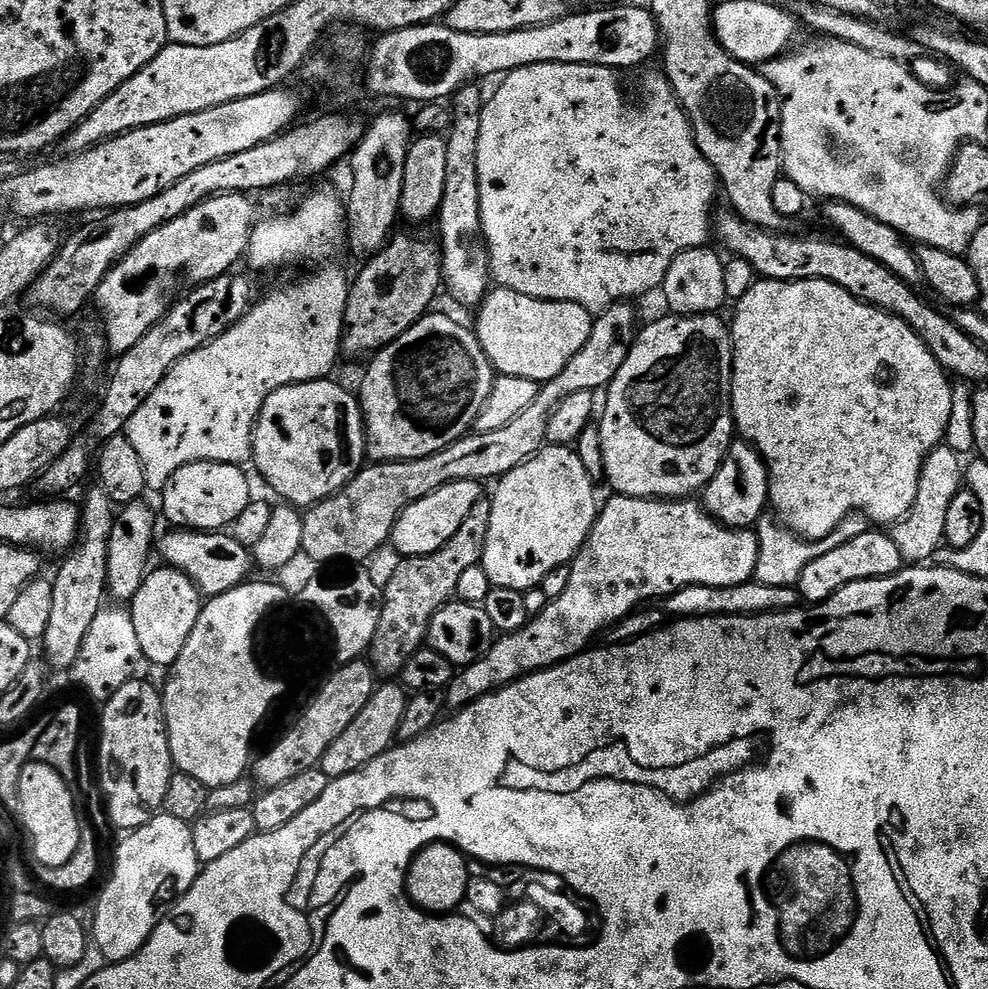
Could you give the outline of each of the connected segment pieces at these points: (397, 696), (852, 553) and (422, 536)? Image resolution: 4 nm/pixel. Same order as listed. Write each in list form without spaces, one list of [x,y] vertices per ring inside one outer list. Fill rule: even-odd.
[[[381,683],[373,692],[370,702],[362,706],[362,714],[358,714],[358,718],[354,718],[354,722],[350,722],[350,726],[346,726],[346,730],[342,730],[340,737],[328,747],[326,754],[322,754],[318,765],[322,774],[326,774],[329,780],[354,774],[354,770],[374,762],[374,758],[393,747],[397,743],[398,726],[408,705],[408,697],[409,693],[399,683]]]
[[[869,530],[858,534],[858,538],[850,538],[850,542],[842,542],[842,546],[810,562],[810,566],[802,570],[798,596],[809,605],[825,604],[834,594],[838,594],[838,590],[842,590],[842,586],[850,586],[850,582],[890,578],[898,574],[905,564],[902,550],[898,550],[898,542],[894,542],[892,535],[884,530]]]
[[[459,480],[434,490],[434,494],[418,502],[409,504],[394,526],[390,537],[391,547],[396,547],[401,552],[399,555],[404,558],[434,554],[439,548],[446,546],[446,542],[450,542],[454,534],[458,534],[458,526],[466,522],[466,514],[470,514],[474,502],[482,498],[480,488],[482,484],[479,480]]]

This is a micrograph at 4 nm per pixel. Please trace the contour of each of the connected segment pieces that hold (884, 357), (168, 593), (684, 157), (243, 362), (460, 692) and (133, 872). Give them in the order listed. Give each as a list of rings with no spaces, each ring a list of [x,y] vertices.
[[[760,278],[741,300],[735,301],[734,308],[736,317],[730,320],[732,419],[735,431],[760,451],[764,463],[768,465],[768,502],[775,519],[801,540],[826,538],[848,516],[857,514],[876,526],[892,526],[903,520],[918,498],[920,467],[924,465],[924,457],[945,443],[954,387],[949,373],[944,371],[934,354],[930,354],[922,338],[918,338],[918,334],[914,334],[914,330],[898,317],[883,312],[881,308],[863,304],[842,290],[842,286],[834,286],[834,282],[825,280]]]
[[[160,566],[160,569],[149,571],[145,576],[138,594],[130,601],[130,611],[134,622],[134,631],[138,634],[138,646],[142,646],[142,654],[147,663],[165,664],[171,666],[182,654],[190,634],[194,634],[194,626],[200,617],[202,593],[196,589],[196,584],[184,572],[176,568]]]
[[[539,64],[538,66],[526,66],[513,72],[507,73],[499,81],[500,89],[496,92],[496,97],[492,101],[485,103],[480,110],[480,141],[478,142],[478,178],[480,179],[480,209],[484,212],[482,221],[482,236],[490,245],[489,264],[493,277],[496,277],[497,285],[501,288],[509,288],[518,294],[532,296],[535,300],[565,300],[574,302],[578,306],[585,308],[587,312],[599,314],[605,312],[611,304],[631,301],[631,296],[644,296],[647,292],[652,292],[661,287],[666,278],[666,270],[670,270],[670,262],[678,258],[680,252],[685,252],[691,248],[702,248],[709,243],[714,232],[714,209],[716,204],[716,192],[718,196],[718,181],[716,172],[710,166],[710,162],[698,150],[692,123],[688,121],[688,115],[680,101],[676,99],[674,90],[668,82],[668,77],[663,74],[652,76],[644,84],[644,108],[635,108],[632,104],[624,101],[624,92],[620,89],[620,80],[615,71],[602,66],[590,66],[589,64]]]
[[[320,268],[317,272],[310,273],[305,280],[298,281],[297,284],[292,284],[289,288],[280,288],[277,292],[270,293],[265,300],[263,298],[257,299],[250,311],[237,324],[230,326],[230,330],[226,334],[222,334],[219,340],[215,340],[214,343],[206,348],[198,349],[194,354],[186,354],[186,358],[179,360],[168,371],[166,378],[162,378],[158,390],[154,390],[154,394],[150,394],[150,398],[146,398],[146,402],[142,402],[142,406],[138,406],[138,414],[134,414],[134,418],[130,418],[126,429],[130,446],[134,446],[134,450],[138,450],[138,458],[142,458],[142,470],[146,474],[146,482],[149,489],[163,490],[178,469],[194,462],[222,462],[223,464],[244,466],[251,461],[252,431],[256,428],[256,419],[266,402],[266,398],[270,398],[270,394],[274,394],[274,390],[282,390],[291,384],[323,380],[333,375],[332,367],[335,366],[336,359],[342,356],[344,303],[348,300],[349,284],[349,277],[344,277],[342,269]]]
[[[619,494],[609,495],[609,500],[603,501],[602,507],[599,509],[596,517],[596,525],[590,530],[590,534],[586,538],[586,542],[580,548],[580,552],[576,555],[576,559],[570,565],[570,583],[567,584],[566,590],[562,590],[562,594],[558,594],[556,600],[550,600],[546,606],[546,610],[542,610],[542,614],[531,617],[528,623],[521,629],[514,630],[513,633],[506,633],[499,638],[493,639],[491,650],[482,658],[478,658],[478,662],[469,664],[467,668],[457,671],[452,677],[452,681],[448,683],[446,689],[446,704],[452,707],[452,710],[465,708],[467,704],[473,704],[475,700],[480,700],[484,696],[488,696],[491,692],[497,692],[499,688],[504,688],[508,684],[512,684],[515,680],[522,676],[529,676],[535,672],[541,672],[547,668],[552,668],[556,664],[561,664],[567,660],[574,659],[575,656],[582,652],[589,651],[592,639],[596,635],[607,633],[612,625],[617,624],[622,618],[626,618],[631,612],[637,611],[641,606],[647,605],[657,596],[663,598],[674,594],[678,590],[682,590],[686,586],[738,586],[745,584],[747,580],[753,579],[756,575],[756,567],[758,566],[758,538],[755,531],[741,530],[738,528],[728,528],[724,524],[719,524],[713,516],[708,515],[704,511],[703,503],[697,502],[692,498],[681,498],[679,500],[643,500],[642,498],[634,498],[633,496],[621,496]]]
[[[158,814],[150,822],[146,822],[146,826],[136,828],[133,832],[127,833],[123,837],[125,840],[121,842],[116,848],[116,865],[112,868],[112,877],[108,880],[108,885],[100,892],[100,901],[96,904],[96,913],[92,916],[92,924],[90,920],[90,936],[94,941],[94,946],[100,951],[105,961],[119,962],[121,960],[128,960],[134,953],[140,950],[140,947],[149,940],[152,936],[153,930],[160,925],[160,919],[168,915],[168,909],[172,907],[173,903],[184,896],[190,890],[190,886],[194,886],[194,882],[199,878],[202,865],[198,858],[198,853],[194,850],[194,838],[192,837],[192,825],[186,822],[178,822],[178,818],[170,818],[169,816]]]

